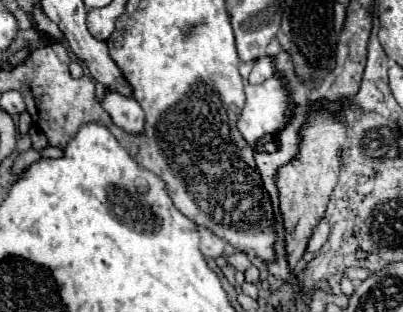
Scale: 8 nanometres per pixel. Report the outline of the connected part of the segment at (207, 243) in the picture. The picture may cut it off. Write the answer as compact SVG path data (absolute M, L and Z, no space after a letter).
M199 225L199 249L205 257L219 257L223 255L223 249L225 249L225 241L219 239L215 233L211 233L207 227Z

